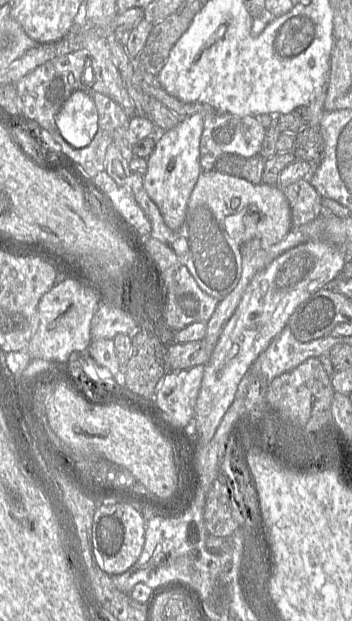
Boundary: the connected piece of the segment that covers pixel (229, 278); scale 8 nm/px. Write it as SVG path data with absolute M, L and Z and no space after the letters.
M114 143L106 150L105 171L134 196L152 225L151 236L170 246L199 287L219 301L237 286L241 278L241 245L259 239L265 249L281 242L293 227L289 202L278 186L253 184L210 170L201 172L188 200L185 220L179 230L172 230L148 196L143 176L130 169L129 156L123 156Z

